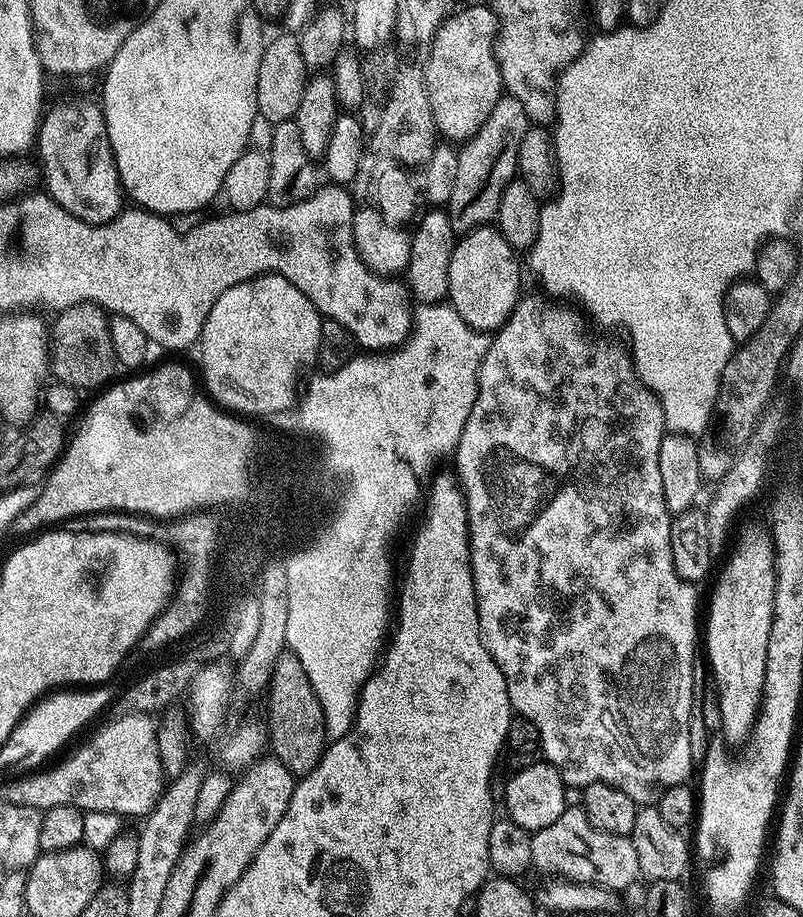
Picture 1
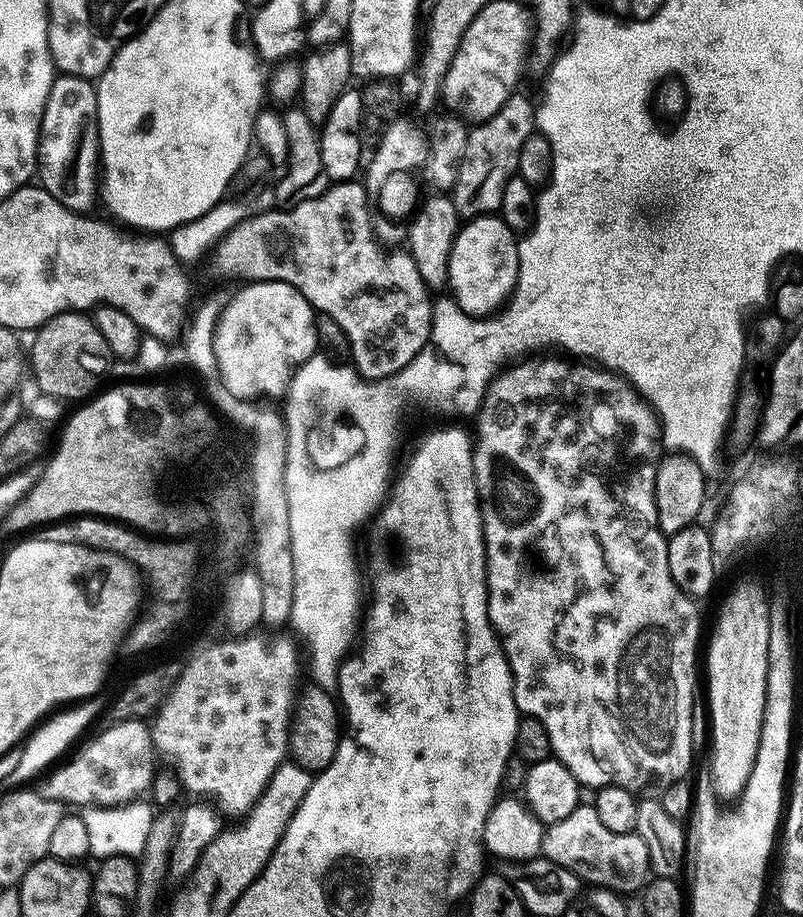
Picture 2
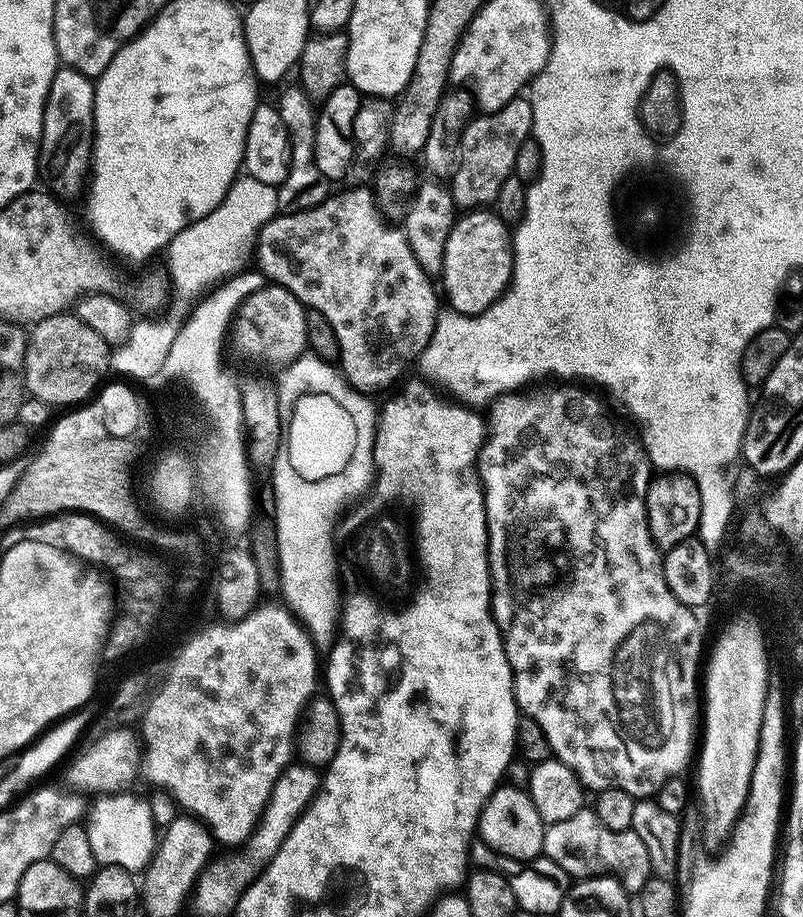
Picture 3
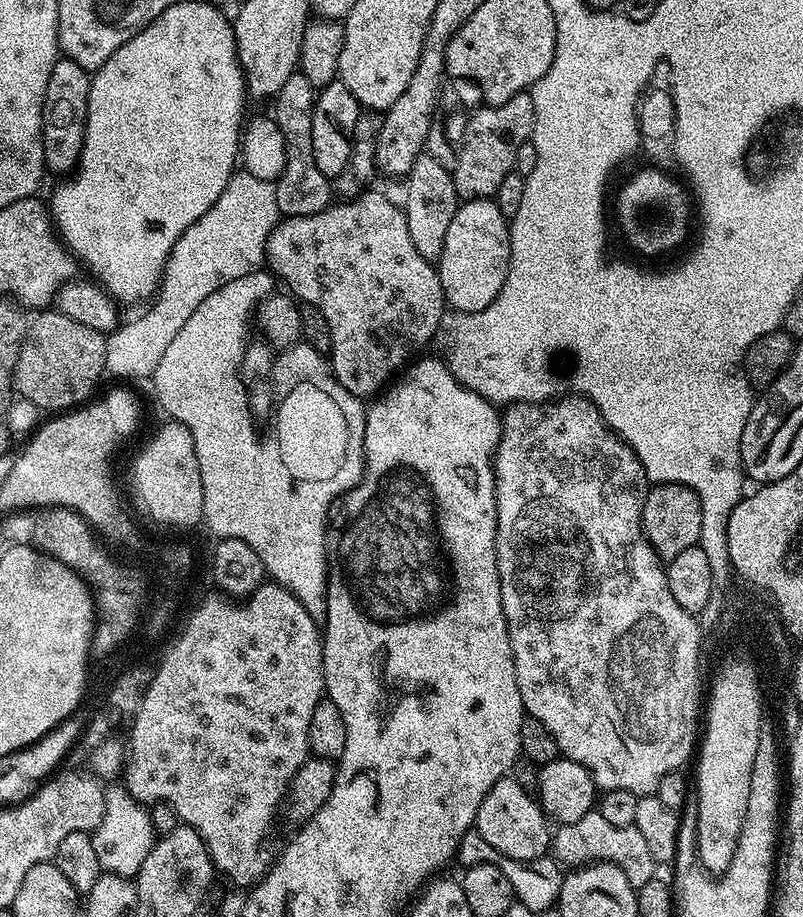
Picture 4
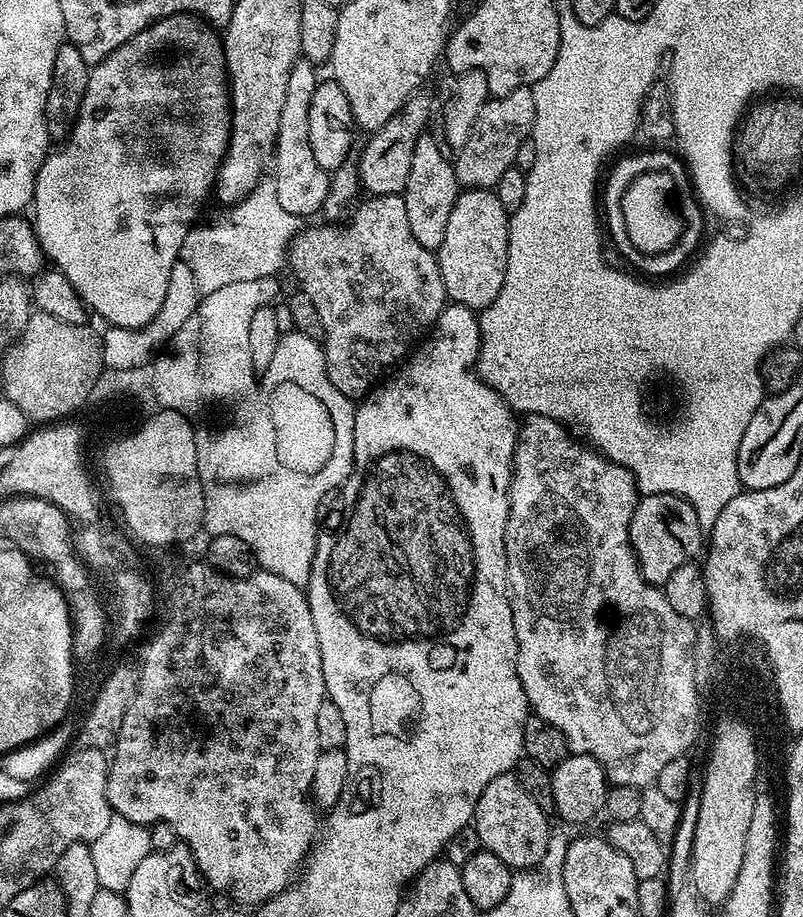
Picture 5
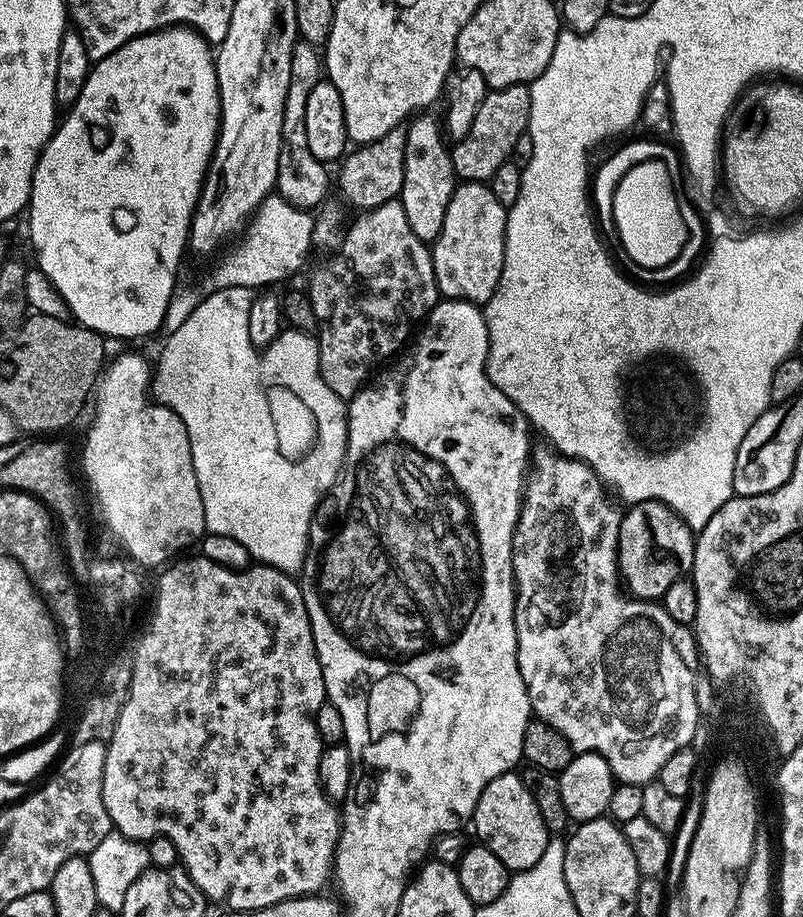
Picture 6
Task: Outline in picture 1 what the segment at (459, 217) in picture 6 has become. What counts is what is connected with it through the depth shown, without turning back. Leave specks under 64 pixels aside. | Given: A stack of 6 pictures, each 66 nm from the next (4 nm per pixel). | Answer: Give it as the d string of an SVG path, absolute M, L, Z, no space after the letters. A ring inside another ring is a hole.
M481 226L472 231L463 233L457 239L456 248L450 258L450 286L448 287L448 300L463 320L472 328L480 332L491 333L498 330L508 321L509 316L521 299L520 293L520 268L522 272L522 260L518 257L517 249L506 242L500 229L495 226Z

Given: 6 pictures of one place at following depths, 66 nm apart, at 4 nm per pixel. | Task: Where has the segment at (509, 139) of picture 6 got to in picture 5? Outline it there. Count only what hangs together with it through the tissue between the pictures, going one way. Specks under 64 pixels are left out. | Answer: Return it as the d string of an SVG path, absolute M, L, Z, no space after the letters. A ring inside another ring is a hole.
M531 87L510 90L510 94L488 99L482 110L478 110L478 119L474 122L474 130L470 130L470 138L466 138L466 146L458 149L454 156L456 181L460 183L461 189L495 189L498 178L514 167L518 146L522 145L524 139L531 137L537 118Z

